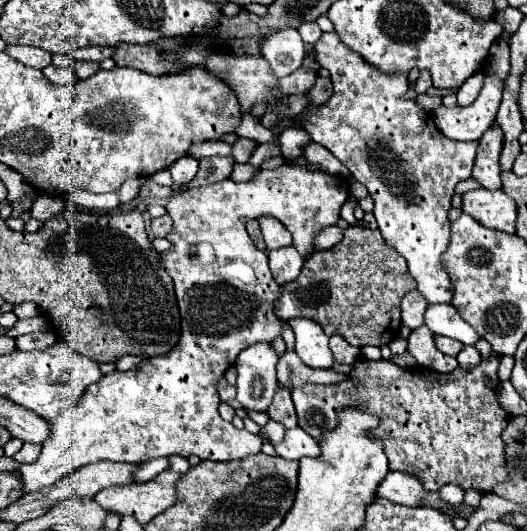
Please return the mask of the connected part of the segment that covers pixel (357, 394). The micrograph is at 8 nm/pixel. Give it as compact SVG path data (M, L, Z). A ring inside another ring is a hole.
M359 358L355 364L353 364L353 370L349 372L349 376L343 380L343 382L337 382L337 384L327 384L327 386L319 386L319 384L305 384L301 388L293 388L291 390L291 398L293 398L293 404L295 404L295 410L297 410L297 416L299 416L299 426L309 432L317 442L323 440L323 428L335 428L337 426L337 420L339 420L339 412L345 410L345 408L361 408L363 412L369 412L373 416L379 418L379 426L371 430L371 438L373 440L381 440L383 442L383 448L385 448L385 456L389 460L389 470L395 470L395 472L405 472L405 474L411 474L415 478L421 480L423 488L427 492L435 492L439 490L441 486L445 484L457 484L461 486L463 490L477 490L481 494L487 494L487 492L493 492L493 486L497 482L505 482L509 478L509 472L505 468L505 452L503 452L503 440L501 440L501 432L503 428L507 426L509 422L509 414L499 406L497 402L497 394L493 388L489 388L485 384L485 378L489 376L489 364L487 362L497 362L499 366L499 358L491 358L491 360L483 360L477 370L471 370L471 372L465 372L461 368L457 368L455 372L449 372L449 374L437 374L437 372L425 372L425 370L401 370L399 366L395 366L393 362L389 360L365 360L365 358Z

